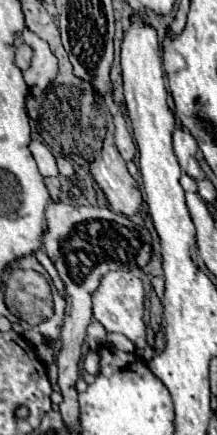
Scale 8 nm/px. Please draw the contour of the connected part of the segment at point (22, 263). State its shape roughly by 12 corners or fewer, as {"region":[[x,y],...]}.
{"region":[[34,255],[18,260],[23,270],[33,269],[50,280],[42,265]]}

